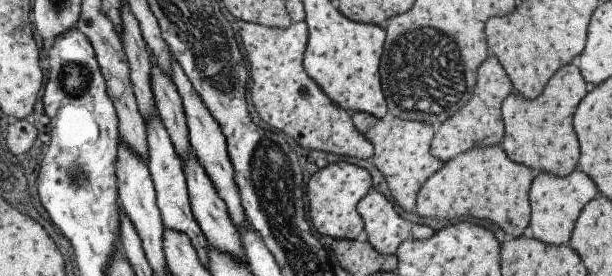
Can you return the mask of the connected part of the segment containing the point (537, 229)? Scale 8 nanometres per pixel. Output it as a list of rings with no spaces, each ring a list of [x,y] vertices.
[[[574,171],[572,175],[564,179],[558,179],[546,173],[534,177],[528,191],[529,226],[533,237],[545,244],[562,246],[562,243],[570,239],[574,222],[584,207],[584,203],[594,199],[594,195],[596,195],[594,183],[580,171]]]

